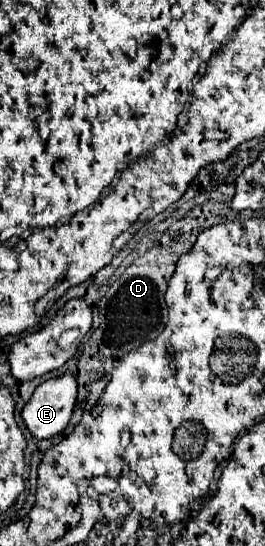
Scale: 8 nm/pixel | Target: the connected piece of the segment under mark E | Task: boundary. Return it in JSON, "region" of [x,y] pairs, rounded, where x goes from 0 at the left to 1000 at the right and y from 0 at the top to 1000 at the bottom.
{"region":[[[257,683],[136,709],[83,749],[83,767],[128,804],[181,804],[249,786],[287,738],[287,712],[287,698]]]}

